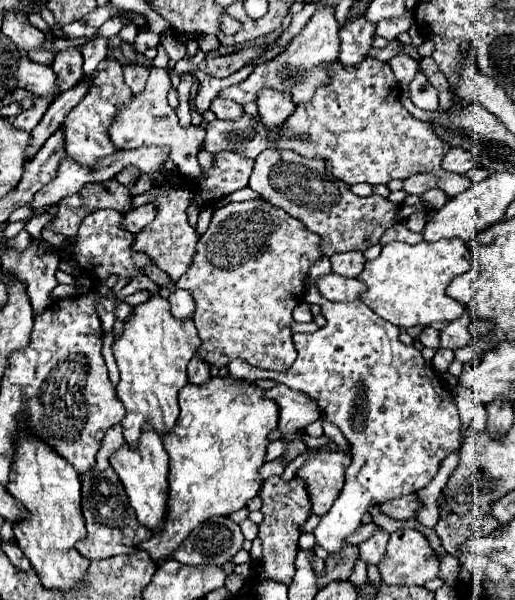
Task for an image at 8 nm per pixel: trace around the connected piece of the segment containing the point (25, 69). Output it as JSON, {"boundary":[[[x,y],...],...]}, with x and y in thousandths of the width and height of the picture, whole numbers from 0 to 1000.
{"boundary":[[[43,93],[35,100],[31,117],[31,143],[43,150],[54,150],[62,157],[93,157],[109,150],[109,123],[97,110],[82,110],[74,103],[54,100]]]}

